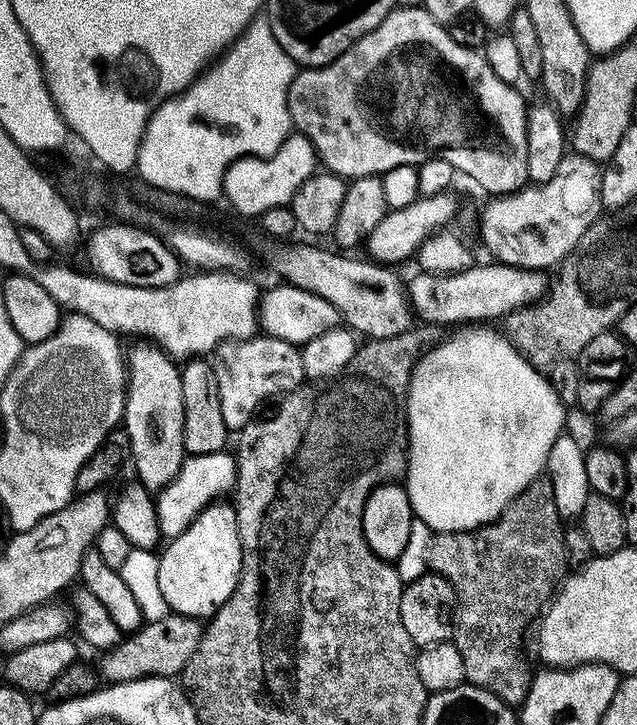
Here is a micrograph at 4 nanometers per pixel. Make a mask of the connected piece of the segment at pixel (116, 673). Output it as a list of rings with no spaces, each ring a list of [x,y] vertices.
[[[169,614],[160,620],[149,620],[113,648],[107,649],[100,660],[98,676],[108,684],[125,684],[128,680],[144,680],[147,676],[176,678],[190,662],[198,648],[202,624],[199,619]]]

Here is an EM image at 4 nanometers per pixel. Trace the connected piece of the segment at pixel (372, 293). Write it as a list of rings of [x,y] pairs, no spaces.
[[[316,242],[292,243],[276,246],[280,248],[272,252],[272,264],[280,278],[310,294],[318,294],[318,298],[326,298],[330,306],[340,311],[343,323],[361,337],[377,340],[408,331],[414,316],[405,285],[402,280],[400,284],[391,267],[368,258],[355,260],[352,254],[341,254],[331,247],[319,248]]]

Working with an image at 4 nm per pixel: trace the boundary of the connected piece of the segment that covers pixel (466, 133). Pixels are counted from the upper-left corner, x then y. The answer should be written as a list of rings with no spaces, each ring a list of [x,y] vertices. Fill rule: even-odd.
[[[397,6],[393,8],[391,14],[386,18],[382,18],[382,22],[370,34],[366,34],[362,38],[358,38],[358,42],[354,42],[354,46],[350,46],[350,50],[343,52],[339,58],[337,58],[333,64],[327,64],[321,68],[305,68],[297,71],[296,76],[292,79],[292,85],[288,91],[288,109],[290,110],[290,118],[292,119],[292,127],[295,131],[301,132],[302,135],[311,142],[312,147],[316,149],[318,156],[342,156],[342,150],[340,148],[332,148],[328,146],[328,142],[336,142],[338,146],[338,136],[328,132],[328,96],[336,96],[340,94],[340,78],[344,80],[350,80],[350,64],[376,64],[368,78],[364,78],[360,84],[358,84],[358,98],[364,106],[364,112],[366,112],[366,122],[370,124],[370,128],[378,134],[378,136],[390,136],[390,140],[400,146],[400,148],[406,148],[406,150],[414,150],[414,144],[416,140],[420,138],[422,142],[434,142],[434,146],[444,146],[444,153],[442,156],[452,162],[453,167],[456,170],[468,172],[468,176],[476,184],[481,184],[486,191],[492,192],[488,194],[509,194],[511,192],[518,192],[521,188],[525,187],[529,183],[528,178],[528,150],[526,146],[526,140],[528,138],[528,109],[529,105],[524,104],[524,100],[520,97],[520,92],[516,89],[516,86],[502,82],[502,78],[498,78],[498,74],[494,74],[494,70],[490,70],[490,62],[484,56],[483,51],[467,48],[462,46],[458,42],[454,42],[451,31],[441,21],[432,17],[423,6],[416,6],[416,8],[403,8],[403,6]],[[388,124],[398,124],[402,132],[406,134],[388,134]]]

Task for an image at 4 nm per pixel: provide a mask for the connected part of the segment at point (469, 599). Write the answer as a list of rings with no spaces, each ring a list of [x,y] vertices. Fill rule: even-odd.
[[[547,478],[530,482],[522,494],[509,501],[506,510],[496,521],[498,526],[491,523],[485,524],[483,528],[473,528],[470,532],[441,532],[433,535],[433,540],[428,544],[428,564],[435,575],[450,582],[458,605],[458,627],[454,632],[454,642],[462,654],[465,681],[490,690],[508,704],[519,706],[528,696],[534,675],[533,669],[528,669],[528,660],[524,657],[524,631],[528,623],[532,619],[535,621],[545,605],[553,599],[558,585],[570,568],[564,545],[566,524],[560,519],[558,506],[554,506],[554,486]]]

